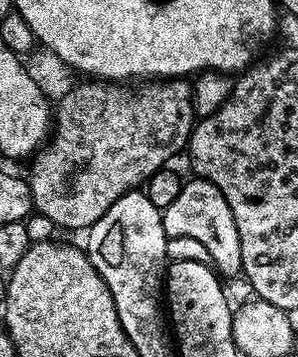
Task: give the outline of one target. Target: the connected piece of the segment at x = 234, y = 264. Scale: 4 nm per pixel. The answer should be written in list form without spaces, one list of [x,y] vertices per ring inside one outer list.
[[[193,177],[184,182],[182,192],[178,192],[170,208],[163,210],[164,231],[168,238],[190,236],[190,240],[198,240],[208,253],[208,262],[225,279],[239,275],[242,271],[242,240],[238,240],[238,224],[234,224],[234,212],[230,212],[230,204],[226,204],[226,196],[214,188],[204,178]]]

